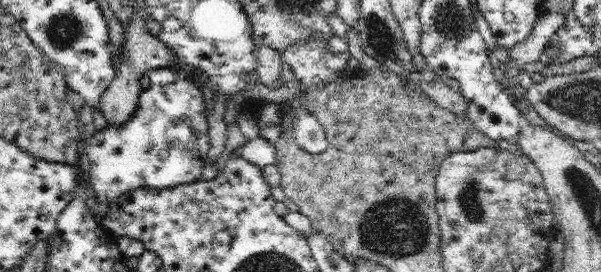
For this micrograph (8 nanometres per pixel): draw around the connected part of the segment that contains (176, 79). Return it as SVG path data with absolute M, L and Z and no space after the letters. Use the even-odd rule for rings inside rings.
M170 67L156 68L146 76L150 78L150 87L140 93L136 112L126 123L117 127L108 125L91 135L84 135L83 148L90 162L90 189L93 190L97 202L106 202L106 206L123 199L127 192L137 188L159 191L202 179L202 165L210 148L208 117L202 91L191 82L188 75L182 77Z

